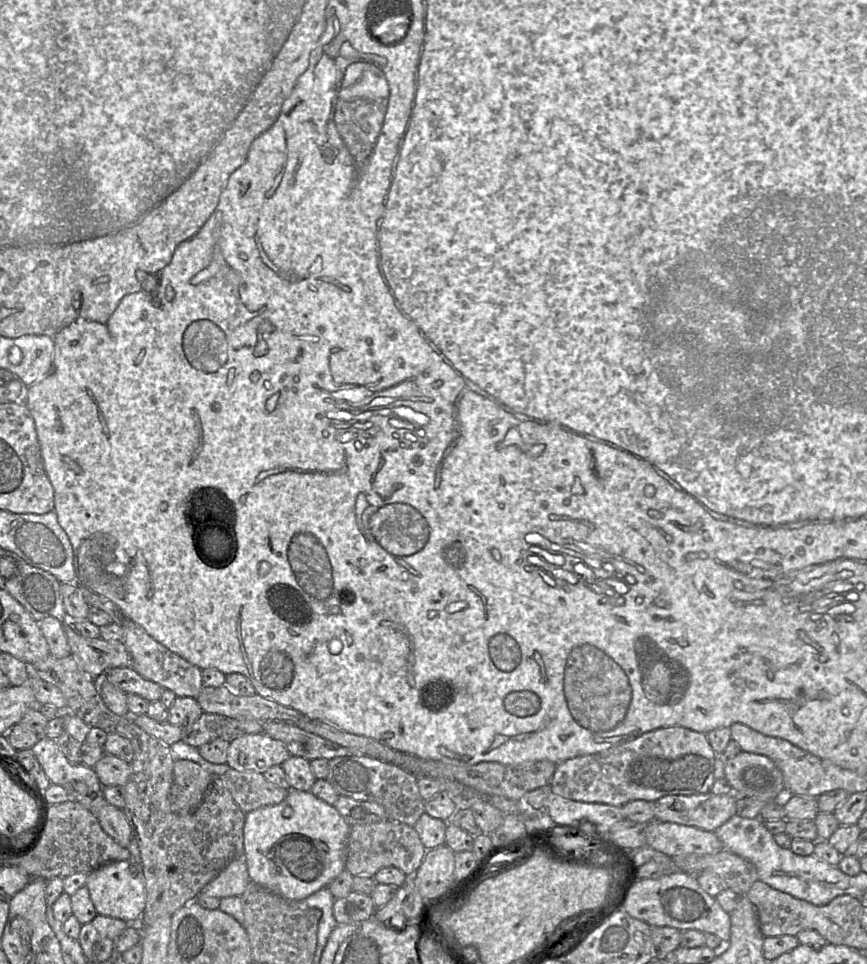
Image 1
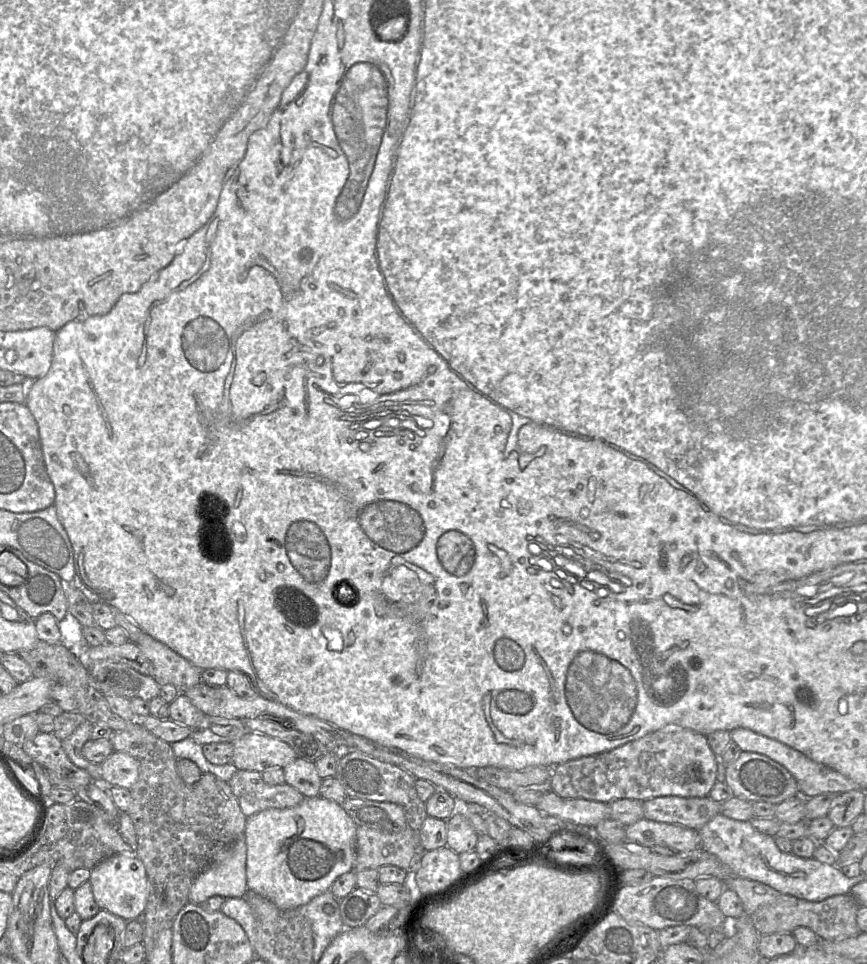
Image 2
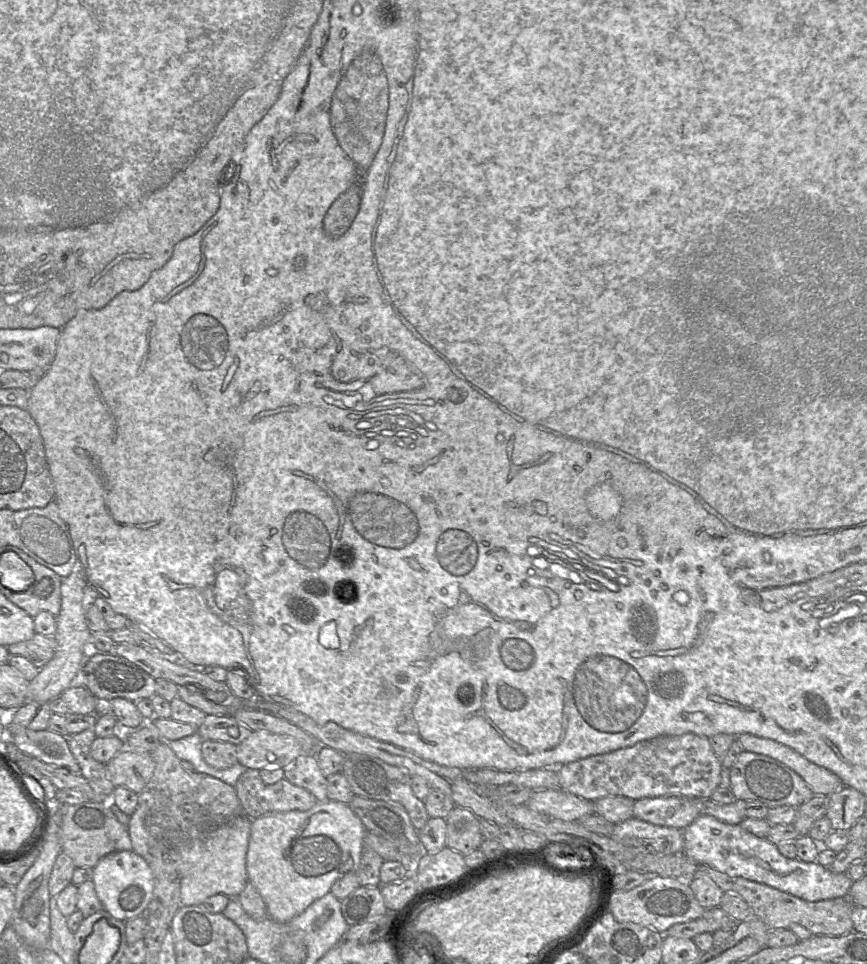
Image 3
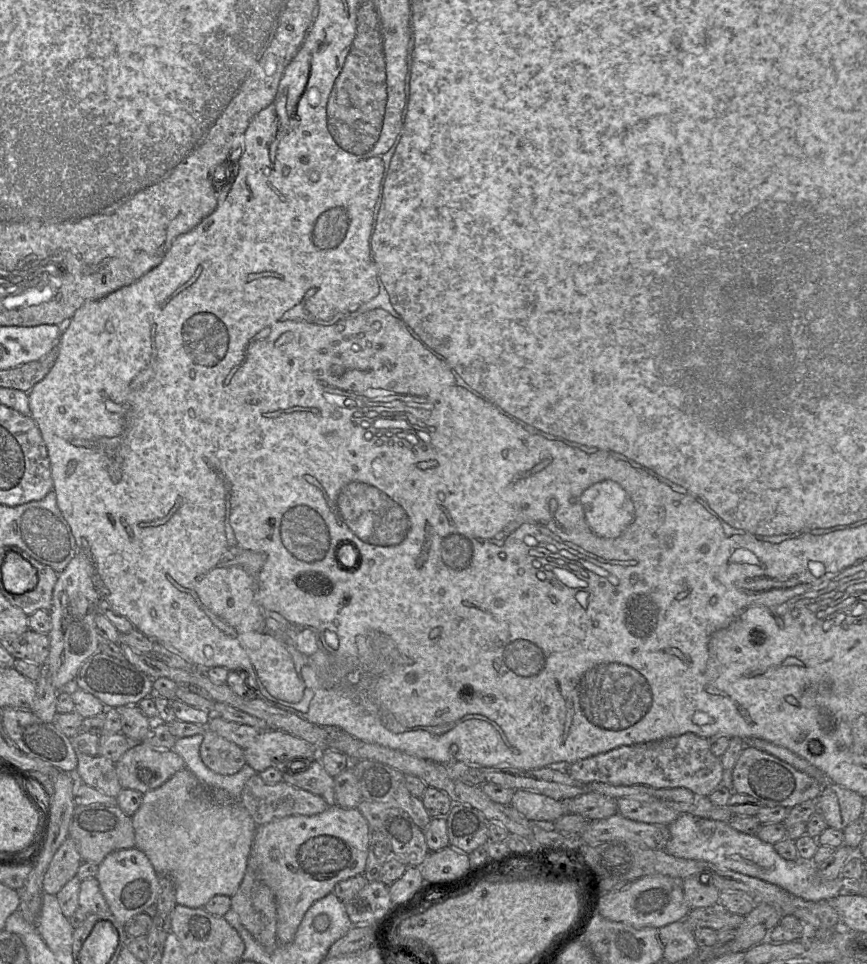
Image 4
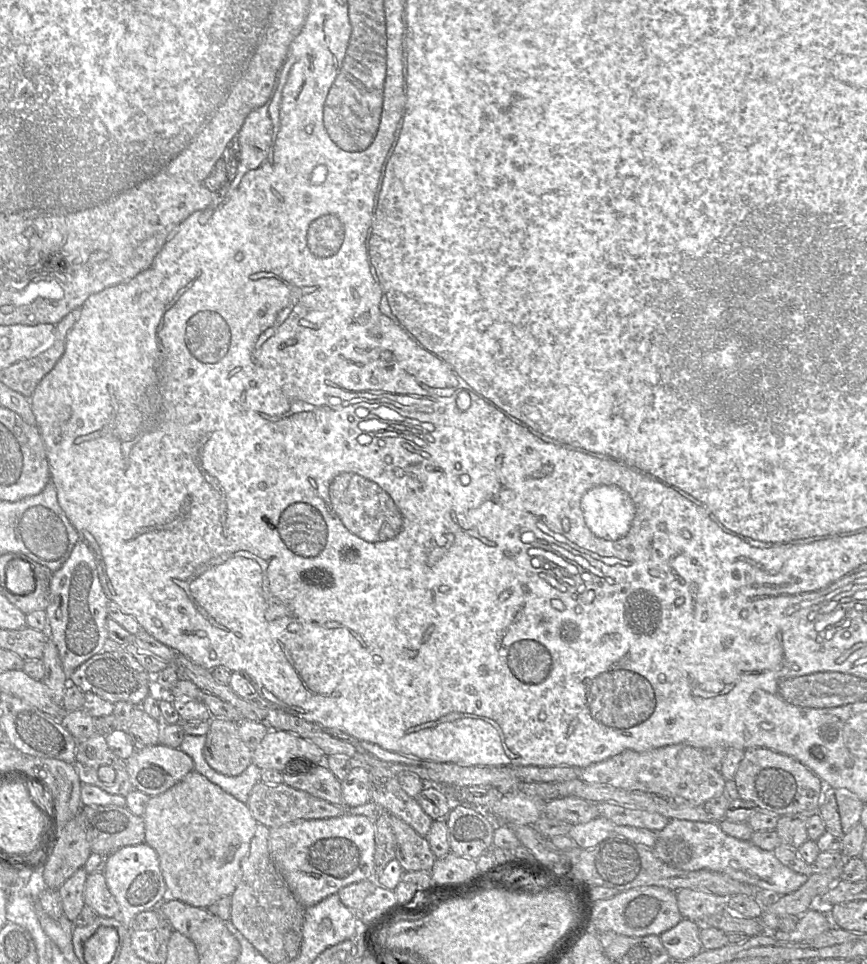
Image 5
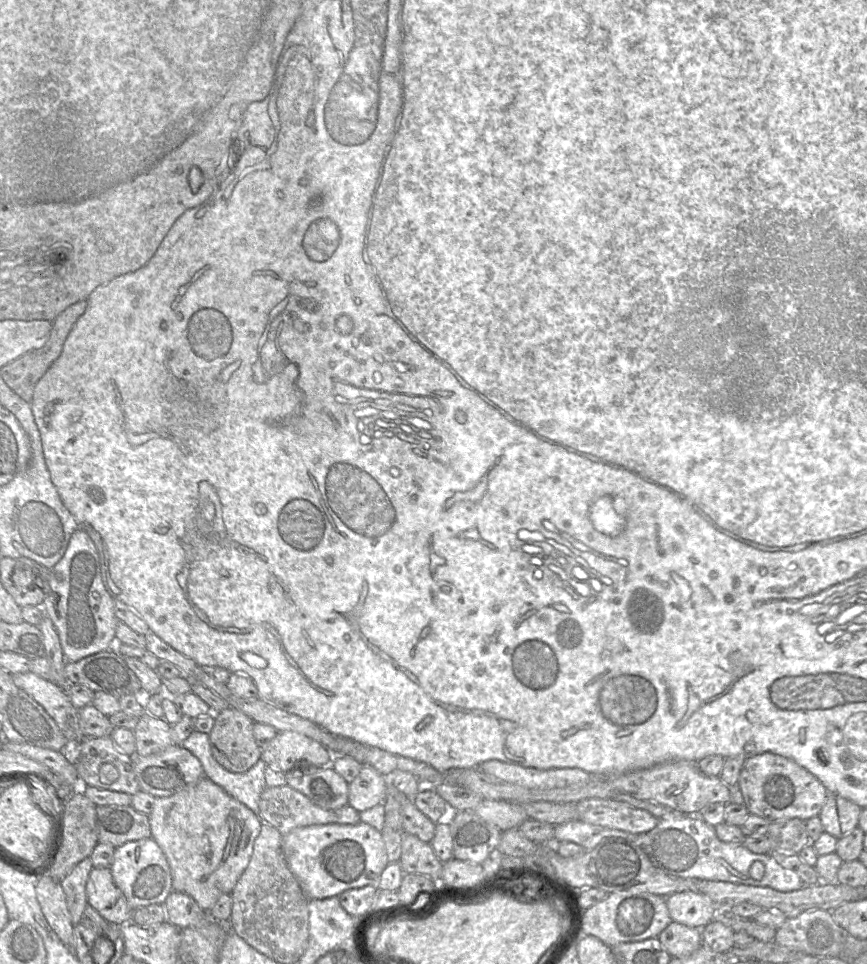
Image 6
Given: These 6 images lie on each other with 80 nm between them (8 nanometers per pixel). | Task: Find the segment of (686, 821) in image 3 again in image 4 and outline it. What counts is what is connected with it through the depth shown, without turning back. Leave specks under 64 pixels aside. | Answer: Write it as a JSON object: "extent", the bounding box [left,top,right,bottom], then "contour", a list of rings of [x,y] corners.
{"extent":[616,798,679,826],"contour":[[[619,798],[616,800],[617,814],[637,822],[668,826],[679,816],[679,813],[675,810],[658,801],[640,801],[635,798]]]}

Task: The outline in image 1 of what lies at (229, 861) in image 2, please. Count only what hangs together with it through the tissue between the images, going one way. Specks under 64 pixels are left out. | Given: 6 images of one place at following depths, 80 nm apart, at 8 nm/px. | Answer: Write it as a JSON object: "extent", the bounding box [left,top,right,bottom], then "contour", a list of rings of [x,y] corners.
{"extent":[199,854,250,899],"contour":[[[245,854],[232,860],[211,882],[199,893],[219,899],[241,896],[250,883]]]}

